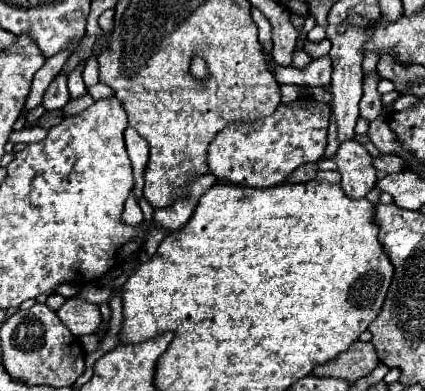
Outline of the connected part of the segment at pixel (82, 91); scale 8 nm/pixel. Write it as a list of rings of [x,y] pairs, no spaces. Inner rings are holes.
[[[83,62],[69,74],[69,92],[71,92],[71,98],[81,98],[81,96],[87,94],[87,86],[83,84],[81,70],[83,70]]]

